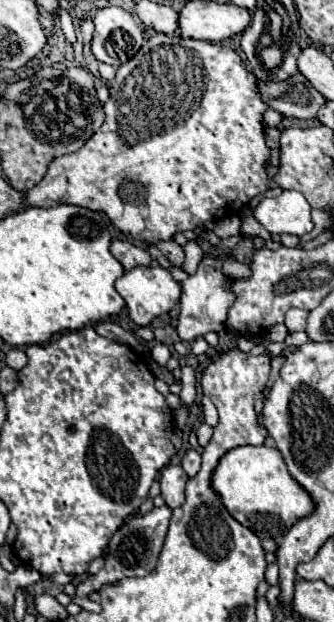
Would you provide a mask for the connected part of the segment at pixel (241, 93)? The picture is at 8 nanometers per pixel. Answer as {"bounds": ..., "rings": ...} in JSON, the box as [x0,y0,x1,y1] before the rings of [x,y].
{"bounds":[25,34,269,244],"rings":[[[155,34],[143,44],[143,48],[127,64],[117,68],[117,76],[107,86],[109,86],[109,100],[103,106],[103,110],[105,110],[103,126],[77,152],[59,156],[49,164],[45,178],[25,194],[27,206],[51,208],[51,206],[57,206],[57,204],[75,204],[75,206],[83,206],[83,208],[89,208],[89,210],[101,210],[109,216],[109,220],[117,220],[123,214],[123,206],[127,202],[131,202],[139,208],[141,218],[145,220],[145,230],[141,232],[141,240],[155,244],[159,240],[173,238],[177,232],[193,230],[197,226],[203,228],[207,222],[217,222],[217,220],[223,220],[227,216],[233,216],[253,196],[263,194],[267,190],[265,162],[269,160],[269,148],[265,144],[265,132],[263,132],[263,112],[267,110],[267,104],[261,100],[259,92],[255,90],[255,76],[245,70],[241,58],[231,48],[193,40],[193,38]]]}

